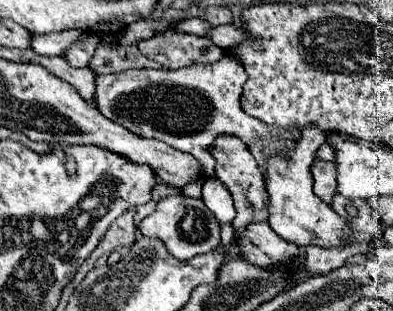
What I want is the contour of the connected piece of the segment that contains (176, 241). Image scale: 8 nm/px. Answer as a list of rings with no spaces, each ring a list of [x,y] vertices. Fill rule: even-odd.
[[[173,195],[173,197],[165,197],[163,201],[159,201],[155,211],[149,217],[145,217],[137,225],[137,229],[145,237],[155,237],[163,241],[167,251],[173,253],[173,257],[177,257],[179,261],[187,261],[199,253],[209,253],[211,249],[217,249],[221,243],[219,223],[215,221],[213,213],[207,211],[201,199],[193,199],[187,195]]]

